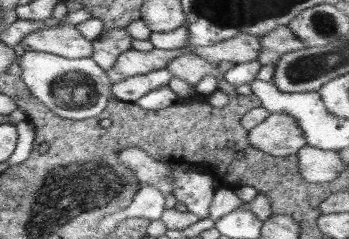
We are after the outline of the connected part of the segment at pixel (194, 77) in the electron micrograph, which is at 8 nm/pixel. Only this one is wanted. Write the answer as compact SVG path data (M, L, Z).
M189 52L185 56L174 58L171 62L168 62L167 68L170 69L171 76L186 80L194 87L208 74L220 75L217 63L210 63L203 57L193 56Z

